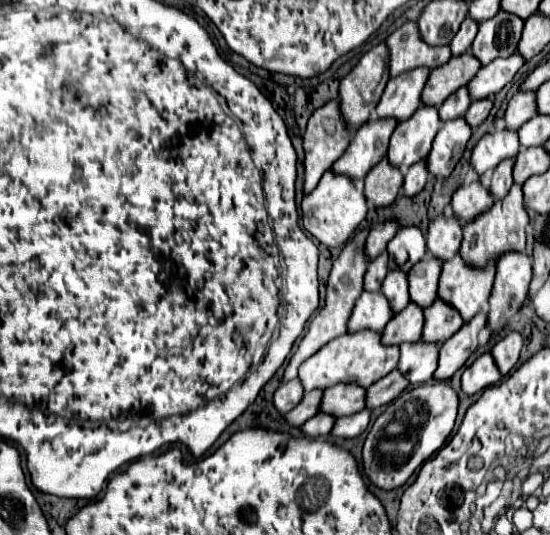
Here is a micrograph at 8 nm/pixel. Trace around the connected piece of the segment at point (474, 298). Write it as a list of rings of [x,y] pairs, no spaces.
[[[455,255],[447,265],[443,265],[439,277],[437,297],[453,307],[463,323],[469,323],[489,299],[493,287],[495,269],[483,269],[483,273],[475,273],[475,269],[467,269],[459,255]]]

